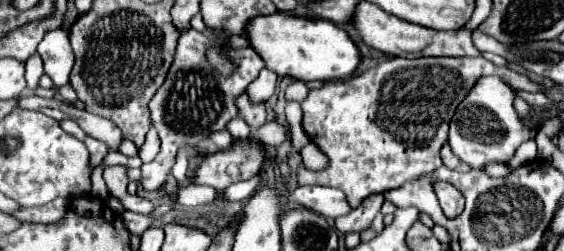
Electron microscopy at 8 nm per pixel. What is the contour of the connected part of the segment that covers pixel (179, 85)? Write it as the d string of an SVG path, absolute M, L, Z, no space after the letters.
M195 29L185 31L179 37L177 51L171 63L171 69L155 93L155 97L149 101L149 111L151 111L151 125L157 129L159 139L161 139L161 151L157 157L143 165L143 177L141 177L141 187L147 191L159 189L165 181L167 175L171 173L171 167L175 165L177 151L181 147L187 147L193 151L197 145L201 145L205 139L209 139L211 133L221 131L227 127L227 123L235 117L239 117L239 109L235 105L237 97L245 93L247 85L259 75L259 71L265 67L261 57L253 53L253 49L237 49L229 47L225 55L233 61L233 73L223 75L213 65L207 61L207 51L215 45L215 39L209 35L203 35Z

